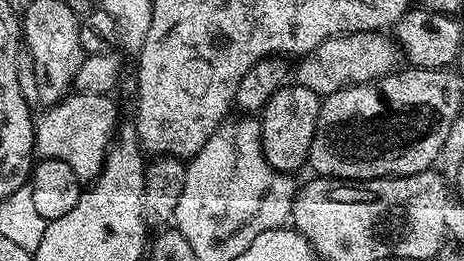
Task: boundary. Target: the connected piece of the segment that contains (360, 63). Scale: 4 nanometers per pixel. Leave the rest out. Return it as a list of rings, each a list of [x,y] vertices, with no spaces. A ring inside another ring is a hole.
[[[375,31],[372,33],[342,33],[339,37],[330,37],[320,47],[316,47],[312,52],[306,54],[297,62],[298,70],[293,70],[292,77],[297,84],[308,87],[319,99],[325,99],[333,95],[336,91],[347,89],[353,85],[367,85],[370,81],[378,81],[382,77],[387,77],[390,73],[399,68],[404,57],[398,42],[389,32]]]

